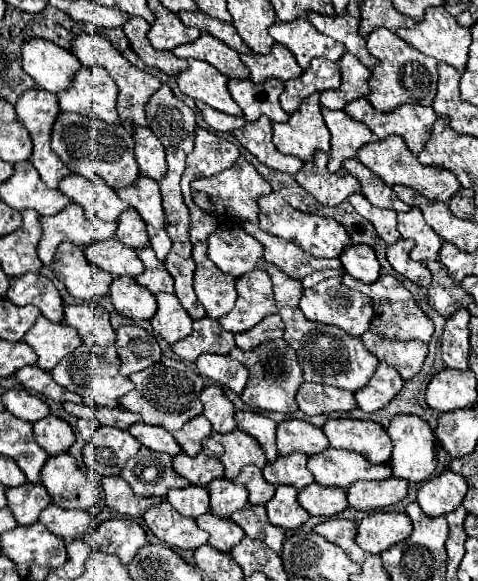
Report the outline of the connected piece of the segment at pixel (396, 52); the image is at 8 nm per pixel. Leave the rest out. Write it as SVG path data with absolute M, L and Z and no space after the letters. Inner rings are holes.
M376 27L368 39L366 39L368 51L380 61L372 69L372 77L368 79L368 101L378 109L378 111L392 111L402 103L416 103L416 105L432 105L432 99L436 95L436 83L438 83L438 61L418 53L412 45L404 43L400 37L396 37L394 31L386 27Z

